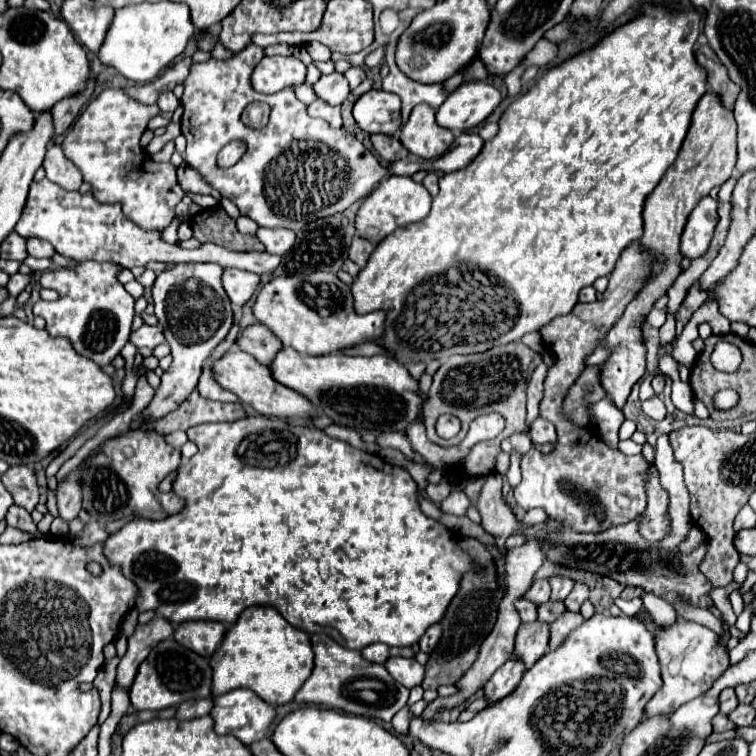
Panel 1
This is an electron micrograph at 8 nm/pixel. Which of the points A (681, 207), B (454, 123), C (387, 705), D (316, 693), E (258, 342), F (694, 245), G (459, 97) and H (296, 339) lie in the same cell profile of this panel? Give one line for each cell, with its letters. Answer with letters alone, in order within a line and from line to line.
A
B G
C D
E
F
H

